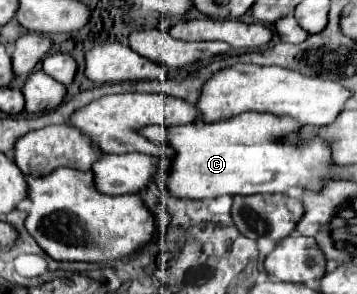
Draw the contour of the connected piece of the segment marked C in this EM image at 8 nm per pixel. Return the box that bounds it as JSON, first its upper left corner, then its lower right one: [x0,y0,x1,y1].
[139,113,339,199]

